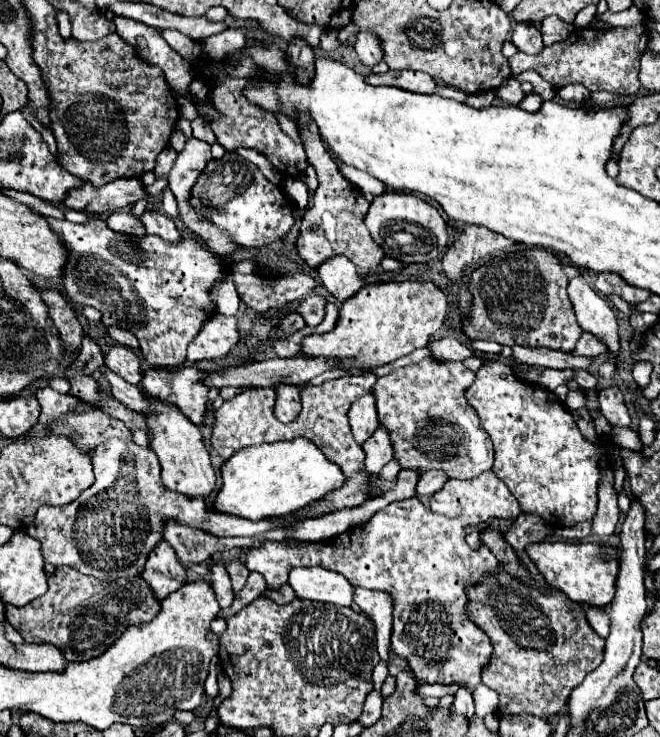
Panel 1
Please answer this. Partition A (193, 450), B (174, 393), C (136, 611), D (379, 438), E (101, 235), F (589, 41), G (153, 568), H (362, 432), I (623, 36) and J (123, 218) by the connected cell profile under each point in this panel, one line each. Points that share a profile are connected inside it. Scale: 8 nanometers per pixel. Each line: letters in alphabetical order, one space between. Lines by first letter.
A
B
C
D
E
F I
G
H
J

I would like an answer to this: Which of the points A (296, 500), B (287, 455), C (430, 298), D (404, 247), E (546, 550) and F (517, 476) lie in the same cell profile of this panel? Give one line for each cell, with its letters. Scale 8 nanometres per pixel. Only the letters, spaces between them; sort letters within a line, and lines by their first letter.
A B
C
D
E
F

